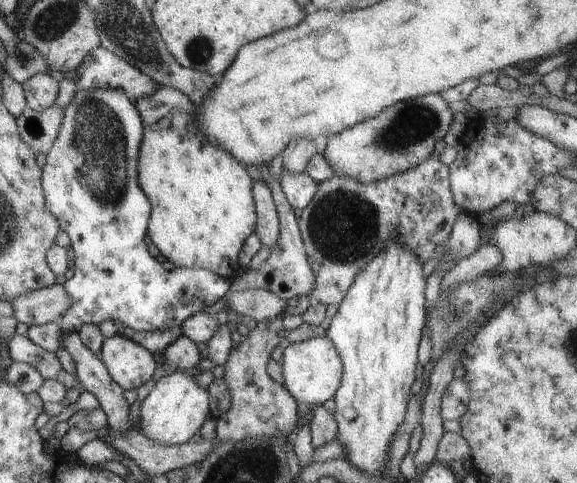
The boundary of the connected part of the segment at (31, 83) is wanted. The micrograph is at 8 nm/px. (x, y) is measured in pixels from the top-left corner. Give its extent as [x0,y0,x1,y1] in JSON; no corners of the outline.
[22,74,58,112]

